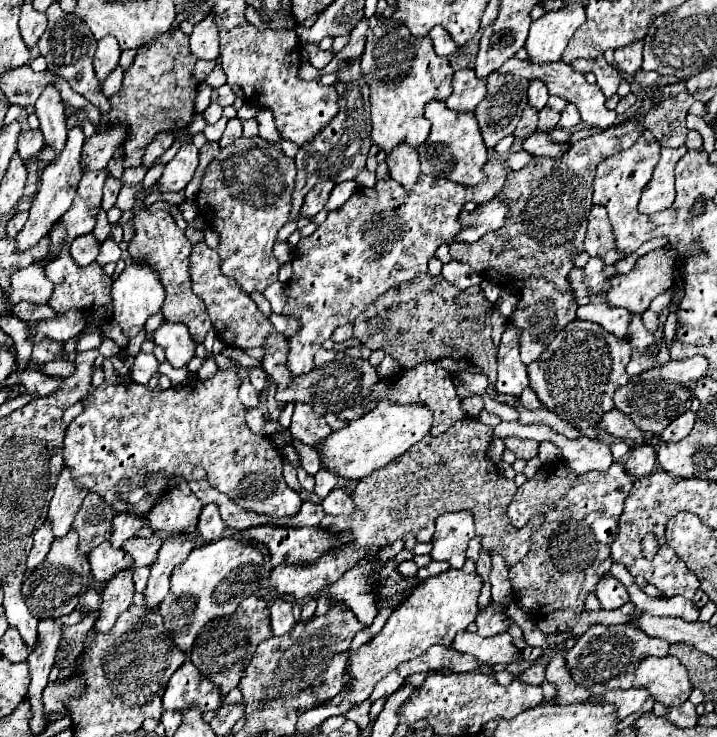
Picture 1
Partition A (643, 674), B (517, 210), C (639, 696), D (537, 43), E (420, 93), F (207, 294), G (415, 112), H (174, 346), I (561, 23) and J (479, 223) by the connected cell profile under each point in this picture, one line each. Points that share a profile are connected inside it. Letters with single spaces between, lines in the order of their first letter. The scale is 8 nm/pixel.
A
B
C
D I
E G
F
H
J

